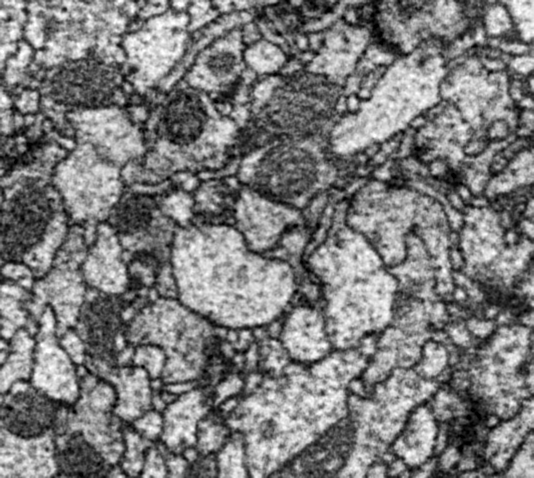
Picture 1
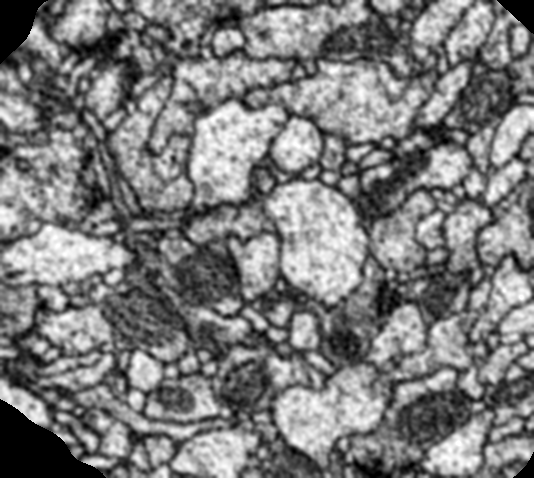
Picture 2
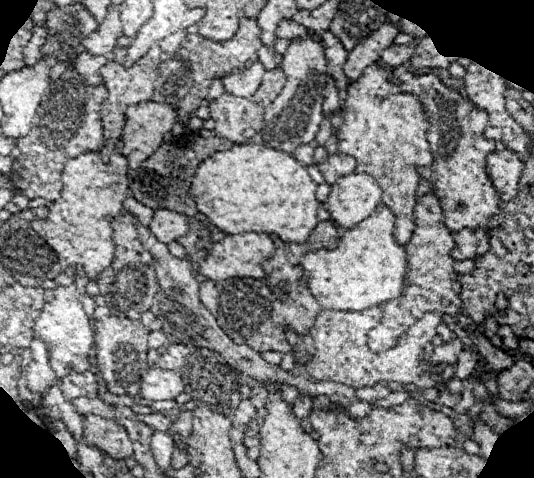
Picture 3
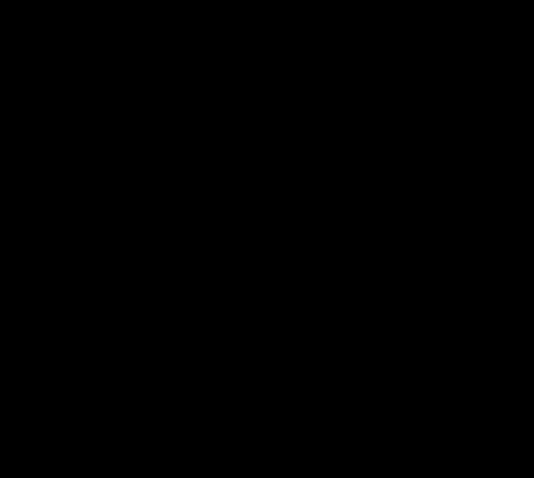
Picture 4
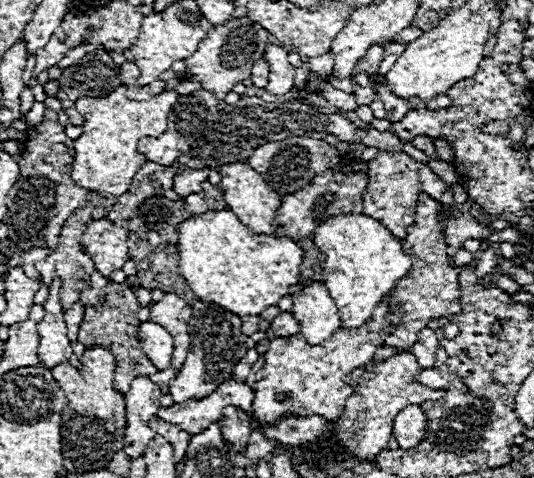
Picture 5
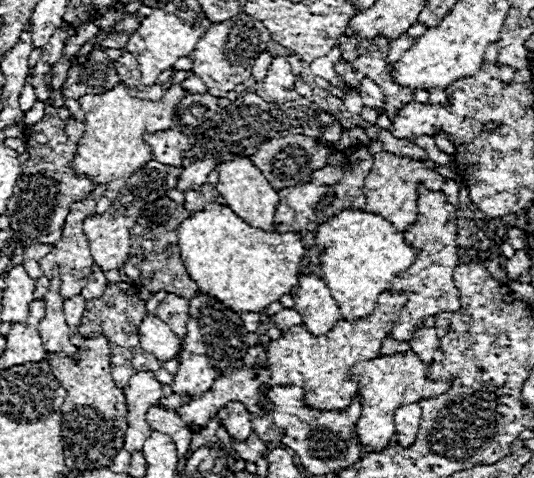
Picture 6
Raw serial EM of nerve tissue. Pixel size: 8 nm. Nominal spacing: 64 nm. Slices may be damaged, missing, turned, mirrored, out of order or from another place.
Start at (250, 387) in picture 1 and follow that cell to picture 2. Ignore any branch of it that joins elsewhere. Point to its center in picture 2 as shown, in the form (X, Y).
(355, 153)

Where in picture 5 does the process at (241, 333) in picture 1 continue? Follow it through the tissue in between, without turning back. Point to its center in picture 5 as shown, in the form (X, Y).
(250, 324)

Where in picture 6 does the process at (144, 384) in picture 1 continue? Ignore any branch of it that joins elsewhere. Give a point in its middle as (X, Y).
(118, 314)

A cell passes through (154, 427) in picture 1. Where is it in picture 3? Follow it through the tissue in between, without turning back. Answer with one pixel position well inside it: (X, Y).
(289, 30)

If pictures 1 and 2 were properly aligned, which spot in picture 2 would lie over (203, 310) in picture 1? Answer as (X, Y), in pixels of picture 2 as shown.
(362, 230)

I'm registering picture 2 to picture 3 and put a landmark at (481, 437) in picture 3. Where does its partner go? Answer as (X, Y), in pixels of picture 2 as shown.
(35, 61)

